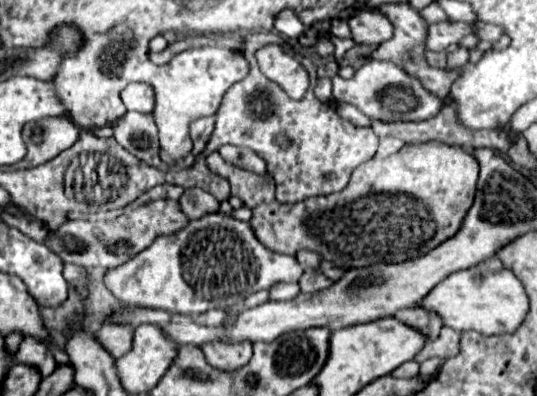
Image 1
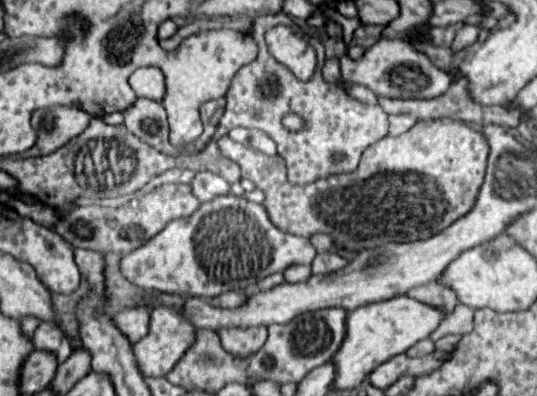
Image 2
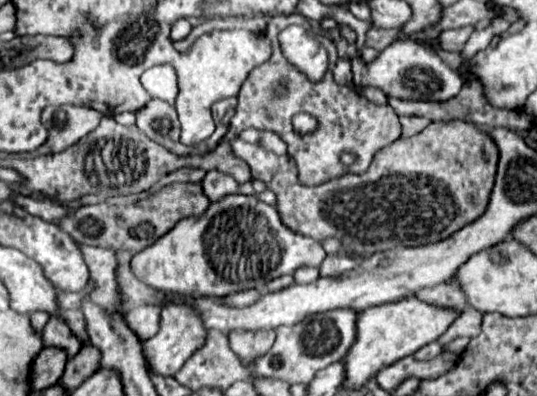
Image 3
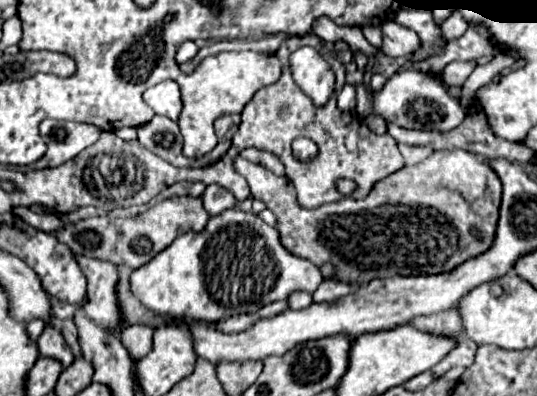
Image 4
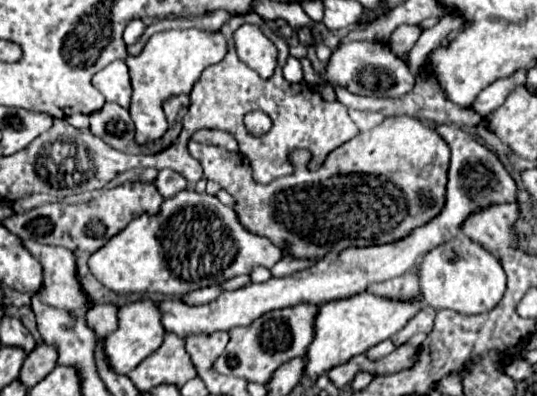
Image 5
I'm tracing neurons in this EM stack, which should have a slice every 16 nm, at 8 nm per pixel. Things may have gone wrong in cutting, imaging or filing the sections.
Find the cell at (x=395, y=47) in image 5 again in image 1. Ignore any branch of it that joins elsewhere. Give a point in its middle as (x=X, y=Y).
(x=435, y=59)

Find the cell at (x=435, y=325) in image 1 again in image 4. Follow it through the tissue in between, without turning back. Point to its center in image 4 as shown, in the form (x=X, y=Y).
(x=449, y=323)

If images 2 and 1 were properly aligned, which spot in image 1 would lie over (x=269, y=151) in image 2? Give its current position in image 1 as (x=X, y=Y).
(x=258, y=170)

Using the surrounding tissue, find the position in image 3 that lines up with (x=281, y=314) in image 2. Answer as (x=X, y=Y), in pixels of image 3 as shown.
(x=289, y=315)

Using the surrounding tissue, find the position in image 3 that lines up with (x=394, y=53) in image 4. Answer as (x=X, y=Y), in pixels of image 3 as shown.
(x=385, y=26)

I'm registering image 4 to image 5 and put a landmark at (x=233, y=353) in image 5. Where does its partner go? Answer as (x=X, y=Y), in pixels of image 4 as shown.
(x=266, y=383)

